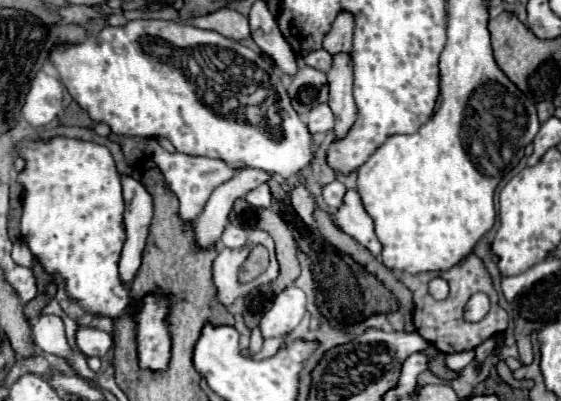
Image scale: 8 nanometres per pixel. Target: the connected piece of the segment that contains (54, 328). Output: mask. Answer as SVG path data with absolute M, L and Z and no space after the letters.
M40 316L36 324L32 326L32 340L42 352L50 352L56 356L64 356L80 376L88 380L98 380L98 374L92 372L86 364L86 356L80 352L74 352L64 336L64 324L60 316Z

